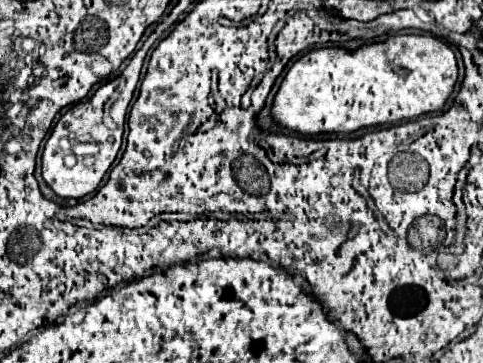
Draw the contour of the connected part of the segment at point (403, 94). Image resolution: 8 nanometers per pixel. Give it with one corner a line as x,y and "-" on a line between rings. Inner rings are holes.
394,35
394,37
388,37
386,41
378,41
378,43
372,43
372,49
344,49
340,47
318,47
318,49
310,49
308,53
304,53
286,73
286,77
282,79
280,83
280,89
274,97
274,103
272,103
272,109
270,109
270,115
274,119
276,125
284,127
284,129
290,129
290,131
298,131
300,135
348,135
348,133
354,133
358,129
364,129
364,127
376,127
376,125
392,125
392,123
398,123
398,121
410,121
410,119
418,119
422,117
422,113
434,113
434,111
440,111
448,97
452,95
454,91
454,85
458,81
458,65
456,65
456,57
454,57
454,51
451,46
444,40
441,40
434,35

